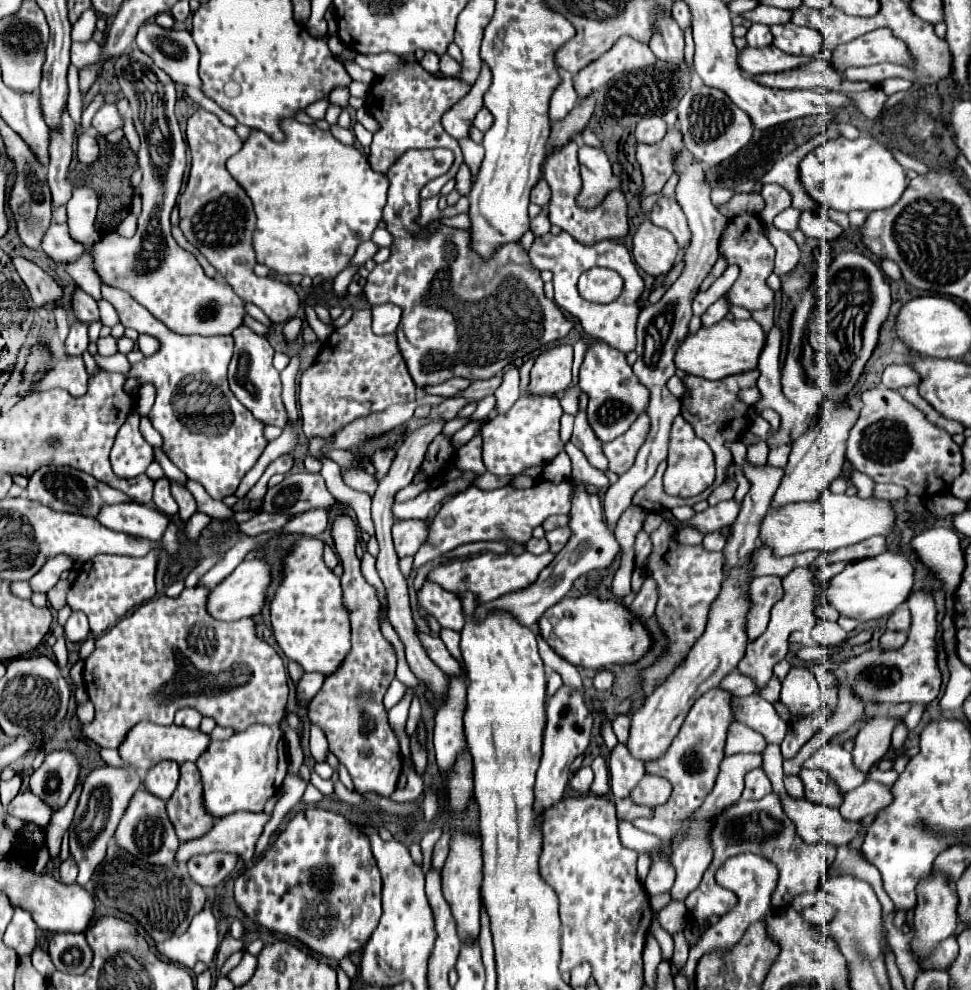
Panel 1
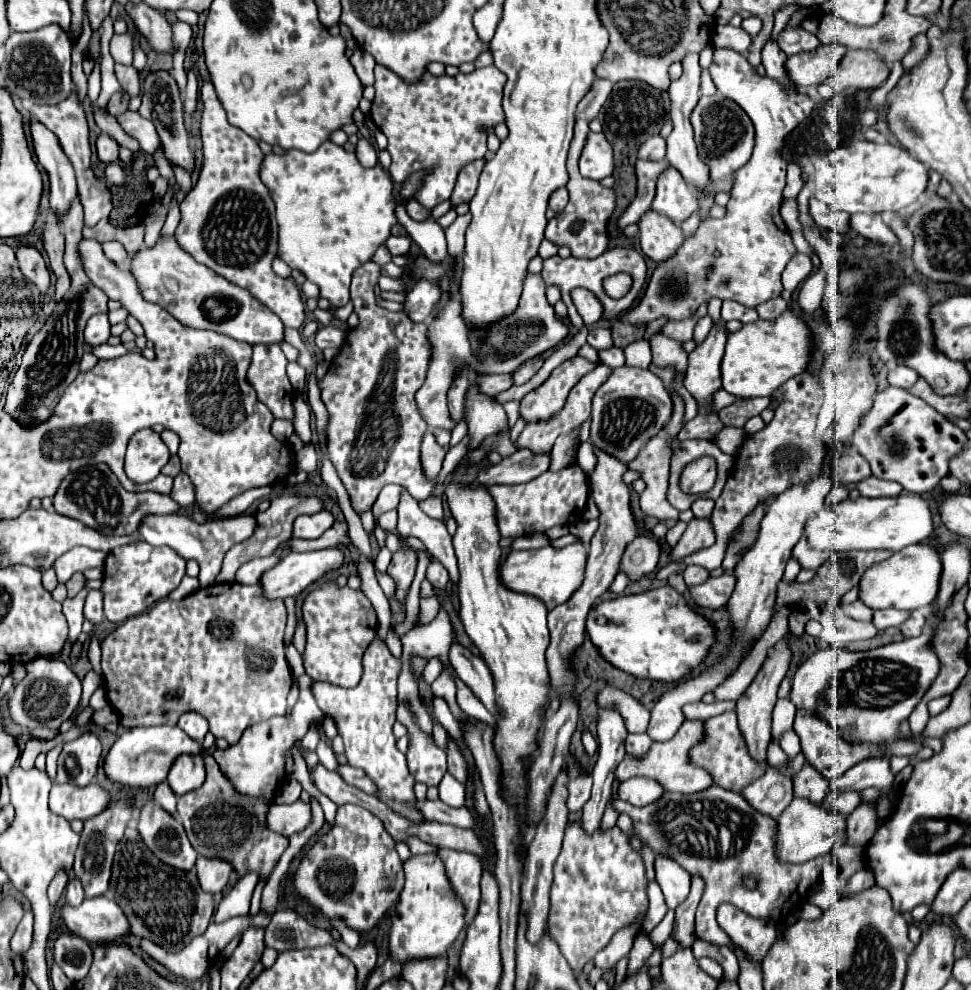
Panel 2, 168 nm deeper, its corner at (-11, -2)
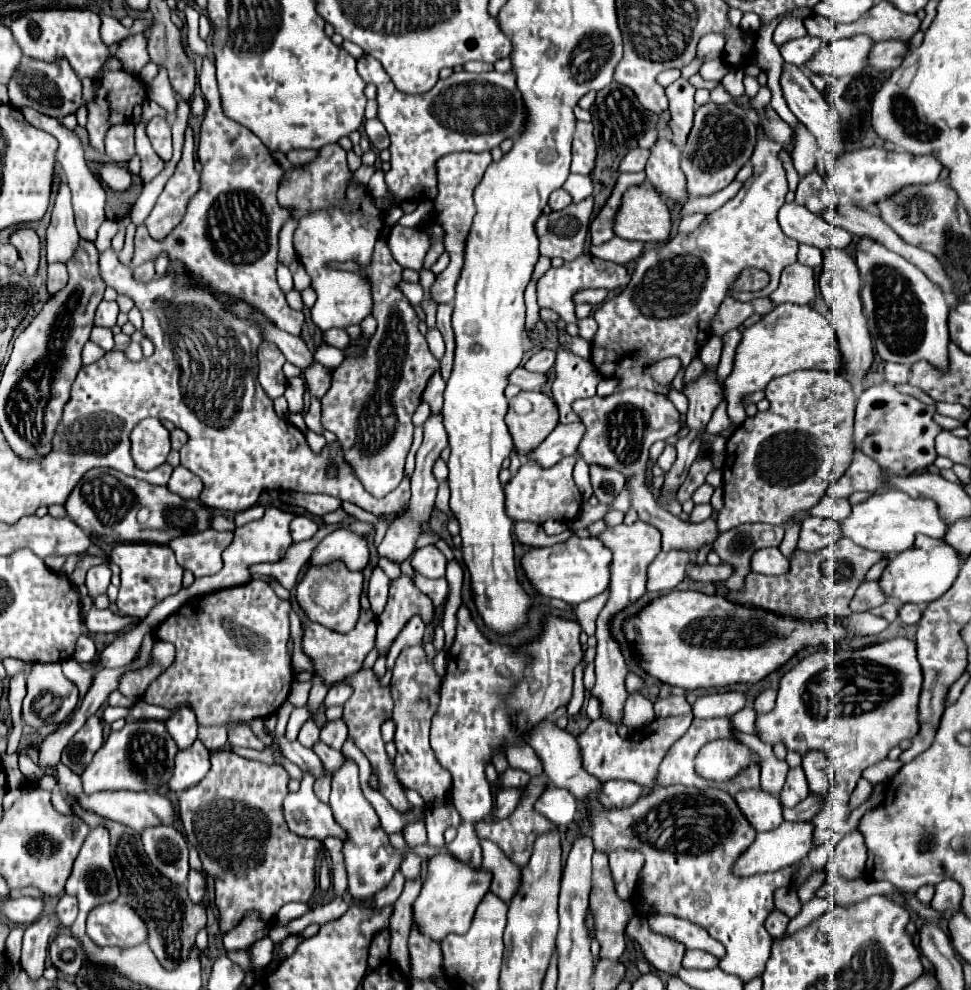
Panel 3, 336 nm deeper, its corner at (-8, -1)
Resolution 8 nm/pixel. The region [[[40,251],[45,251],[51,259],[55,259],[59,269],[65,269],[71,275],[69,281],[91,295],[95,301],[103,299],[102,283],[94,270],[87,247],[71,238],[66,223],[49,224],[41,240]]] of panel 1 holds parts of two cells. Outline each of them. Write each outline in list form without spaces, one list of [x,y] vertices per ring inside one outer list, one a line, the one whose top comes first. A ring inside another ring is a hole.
[[[53,222],[45,230],[41,240],[40,251],[47,253],[51,259],[55,259],[56,265],[70,263],[87,253],[87,247],[74,241],[69,235],[66,223]]]
[[[85,253],[78,257],[77,260],[70,263],[60,264],[59,269],[65,269],[71,278],[69,281],[74,282],[78,288],[91,295],[95,301],[101,301],[102,297],[102,283],[98,276],[98,273],[94,270],[94,264],[92,264],[92,258],[89,253]]]

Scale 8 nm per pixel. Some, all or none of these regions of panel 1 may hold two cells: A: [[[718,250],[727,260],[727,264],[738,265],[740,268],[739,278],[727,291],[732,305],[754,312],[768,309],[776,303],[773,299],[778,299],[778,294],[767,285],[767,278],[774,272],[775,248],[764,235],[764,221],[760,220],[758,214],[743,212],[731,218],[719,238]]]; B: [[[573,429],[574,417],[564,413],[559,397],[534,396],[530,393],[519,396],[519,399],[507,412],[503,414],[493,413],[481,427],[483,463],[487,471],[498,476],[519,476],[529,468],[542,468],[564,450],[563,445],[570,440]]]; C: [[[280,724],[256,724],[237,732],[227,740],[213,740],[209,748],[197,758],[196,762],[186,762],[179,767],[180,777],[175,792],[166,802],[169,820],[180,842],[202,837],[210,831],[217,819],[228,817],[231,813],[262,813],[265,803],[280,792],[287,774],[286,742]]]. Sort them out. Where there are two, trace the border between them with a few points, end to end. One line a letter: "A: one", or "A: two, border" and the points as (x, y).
A: one
B: two, border (564, 414), (559, 420), (559, 436), (563, 443)
C: two, border (196, 762), (200, 776), (202, 804), (204, 810), (215, 819)

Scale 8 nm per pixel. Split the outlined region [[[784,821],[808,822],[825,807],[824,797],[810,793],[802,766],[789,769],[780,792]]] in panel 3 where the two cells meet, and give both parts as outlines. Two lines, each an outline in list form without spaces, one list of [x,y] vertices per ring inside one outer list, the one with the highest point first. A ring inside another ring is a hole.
[[[796,766],[789,769],[786,776],[786,782],[780,792],[780,800],[784,808],[793,808],[800,801],[809,796],[809,784],[804,774],[802,766]]]
[[[809,793],[809,796],[800,801],[797,806],[784,808],[783,818],[784,821],[788,822],[808,822],[824,807],[824,797],[820,796],[820,794]]]

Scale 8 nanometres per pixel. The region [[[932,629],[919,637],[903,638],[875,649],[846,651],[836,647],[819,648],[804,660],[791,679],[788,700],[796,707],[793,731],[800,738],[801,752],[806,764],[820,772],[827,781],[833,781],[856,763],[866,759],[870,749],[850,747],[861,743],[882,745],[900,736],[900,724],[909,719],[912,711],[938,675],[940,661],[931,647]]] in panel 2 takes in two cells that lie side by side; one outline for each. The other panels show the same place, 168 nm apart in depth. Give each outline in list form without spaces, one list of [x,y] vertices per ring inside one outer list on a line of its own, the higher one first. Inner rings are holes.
[[[928,628],[919,637],[903,638],[875,649],[846,651],[836,647],[819,648],[804,660],[791,679],[788,700],[797,711],[809,711],[828,722],[846,743],[882,745],[900,736],[900,724],[909,719],[912,711],[938,675],[940,661],[931,647],[932,629]]]
[[[797,711],[793,731],[800,738],[801,752],[806,759],[806,764],[819,771],[827,781],[837,779],[850,767],[866,759],[866,755],[870,753],[870,749],[864,749],[864,747],[850,747],[849,743],[846,743],[828,722],[809,711]]]

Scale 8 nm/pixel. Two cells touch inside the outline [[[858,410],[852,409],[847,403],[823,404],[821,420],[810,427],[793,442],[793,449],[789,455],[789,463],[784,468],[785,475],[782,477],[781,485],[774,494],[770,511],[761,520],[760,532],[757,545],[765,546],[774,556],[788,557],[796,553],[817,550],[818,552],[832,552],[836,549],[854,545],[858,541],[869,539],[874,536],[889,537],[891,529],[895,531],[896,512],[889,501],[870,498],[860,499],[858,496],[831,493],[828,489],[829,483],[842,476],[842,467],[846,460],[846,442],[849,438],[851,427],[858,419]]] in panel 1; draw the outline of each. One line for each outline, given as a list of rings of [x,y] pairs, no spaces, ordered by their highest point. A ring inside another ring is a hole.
[[[845,402],[823,404],[821,420],[794,440],[789,463],[784,468],[785,475],[774,494],[770,510],[786,504],[815,501],[831,481],[842,476],[842,467],[847,462],[846,442],[851,427],[858,419],[858,412]]]
[[[826,488],[815,501],[786,504],[768,511],[767,515],[761,520],[757,545],[767,547],[777,557],[788,557],[788,555],[810,550],[830,553],[836,549],[854,545],[858,541],[869,539],[869,537],[889,537],[889,531],[891,529],[895,531],[895,520],[896,512],[894,512],[889,501],[876,498],[860,499],[858,496],[850,497],[846,494],[831,493]]]

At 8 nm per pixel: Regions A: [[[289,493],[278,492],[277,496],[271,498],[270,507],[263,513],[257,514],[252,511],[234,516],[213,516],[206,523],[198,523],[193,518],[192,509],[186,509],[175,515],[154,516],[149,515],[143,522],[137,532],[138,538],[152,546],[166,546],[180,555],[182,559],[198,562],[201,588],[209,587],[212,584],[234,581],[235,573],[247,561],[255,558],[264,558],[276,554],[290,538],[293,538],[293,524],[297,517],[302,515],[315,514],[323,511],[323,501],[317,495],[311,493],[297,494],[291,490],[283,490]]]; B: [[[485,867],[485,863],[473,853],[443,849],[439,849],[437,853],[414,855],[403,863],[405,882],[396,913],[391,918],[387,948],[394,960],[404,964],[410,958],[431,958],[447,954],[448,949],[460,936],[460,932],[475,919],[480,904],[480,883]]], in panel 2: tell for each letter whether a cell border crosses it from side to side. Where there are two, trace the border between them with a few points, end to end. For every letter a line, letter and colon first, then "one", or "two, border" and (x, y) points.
A: two, border (254, 514), (254, 529), (224, 554), (216, 583)
B: two, border (437, 853), (443, 863), (452, 890), (463, 903), (464, 918), (467, 923)

